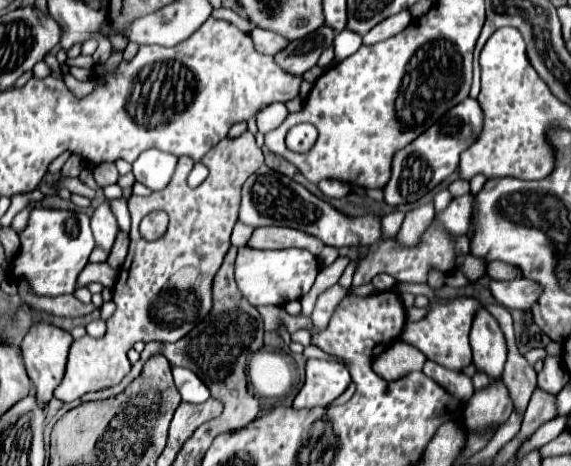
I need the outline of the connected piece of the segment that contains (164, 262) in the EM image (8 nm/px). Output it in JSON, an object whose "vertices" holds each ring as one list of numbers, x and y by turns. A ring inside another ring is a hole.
{"vertices":[[246,131,236,139,224,139,224,141,216,143,200,159,200,163,204,163,208,167,210,175,194,189,188,187,188,183,186,183,186,179,188,179,188,175,194,167,194,159,192,157,180,157,176,173,164,189,154,191,148,197,136,197,136,195,128,197,126,203,128,203,128,209,130,209,130,215,132,215,130,251,128,251,126,263,122,265,122,269,118,273,118,281,114,285,112,301,116,303,116,311,106,321,108,331,106,331,104,337,100,337,100,339,82,337,82,339,72,343,64,379,54,391,56,399,60,399,64,403,70,403,74,399,80,399,84,393,102,391,102,389,118,385,128,375,130,361,128,361,126,353,132,349,132,345,136,341,174,343,178,339,182,339,184,335,188,335,212,311,212,281,214,281,214,277,216,277,216,273,218,273,218,269,220,269,220,265,222,265,222,261,224,261,224,257,230,249,230,233,232,233,232,227,238,221,240,189,242,189,242,183,260,165,264,165,264,153,256,145,254,135,250,131],[152,211,166,211,168,217,170,217,170,225,168,225,168,231,160,239,144,241,138,233,138,225,140,225,142,217,152,213]]}

